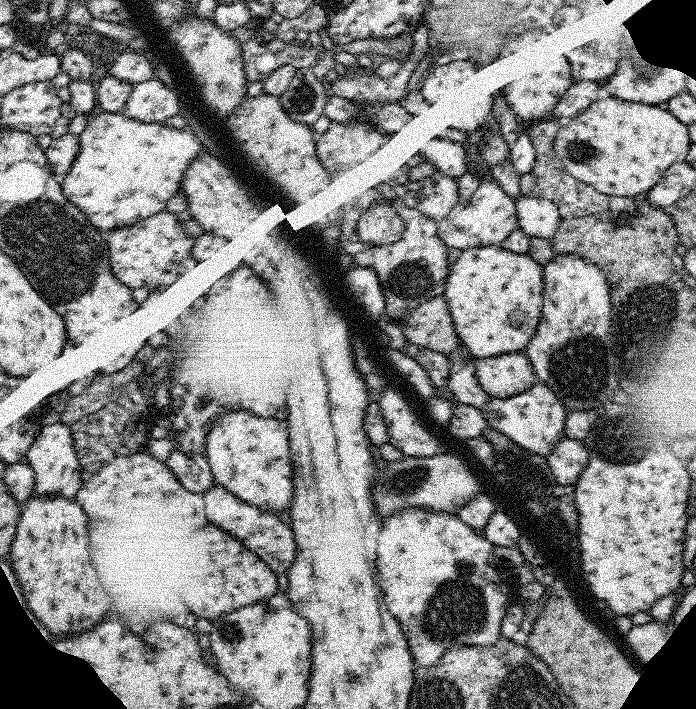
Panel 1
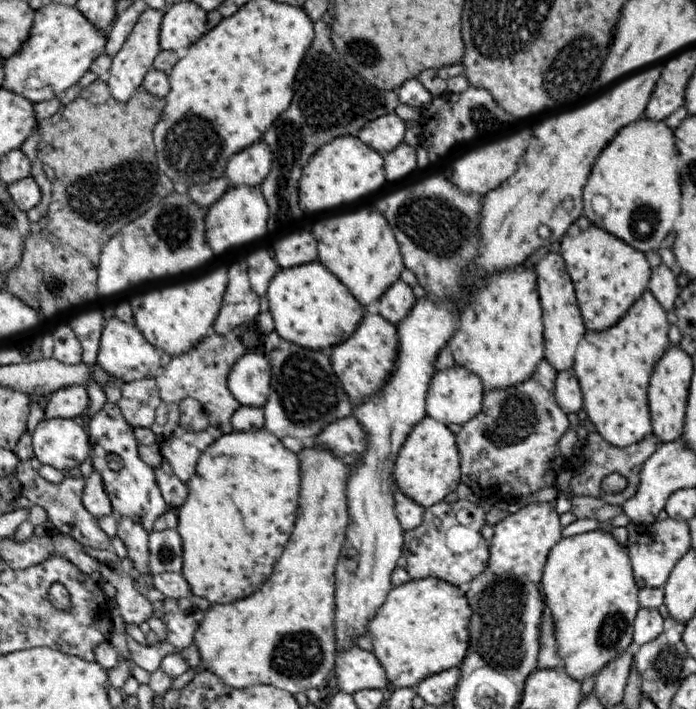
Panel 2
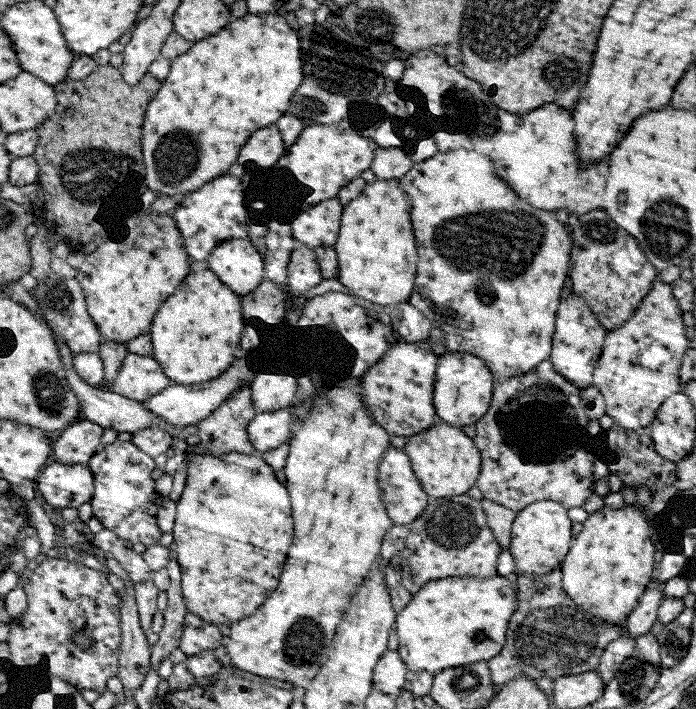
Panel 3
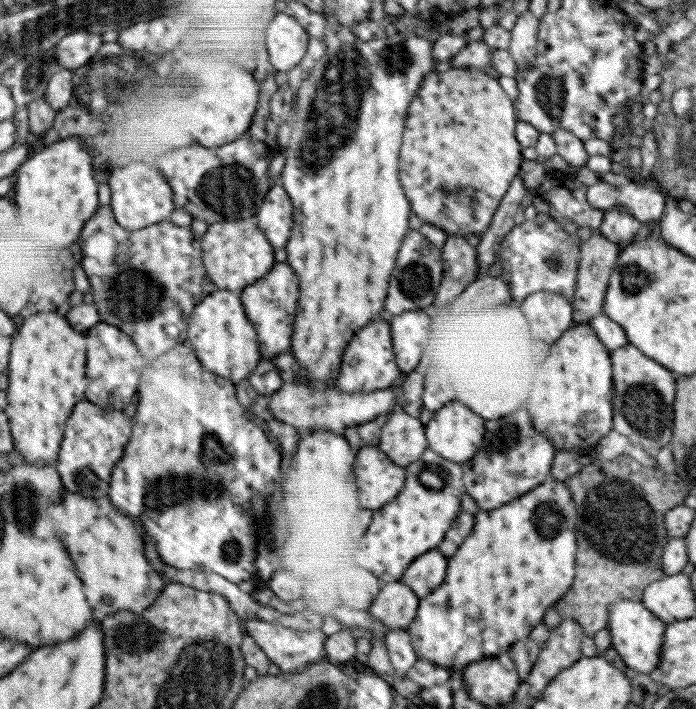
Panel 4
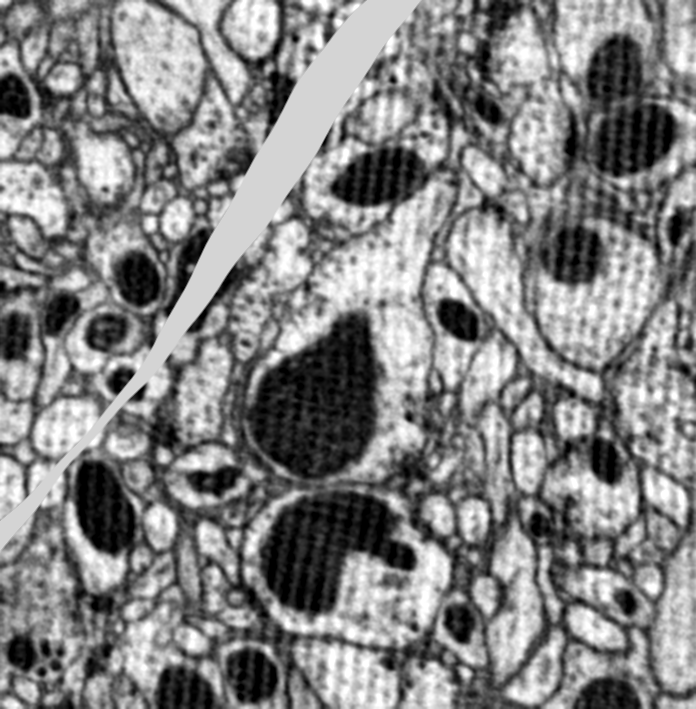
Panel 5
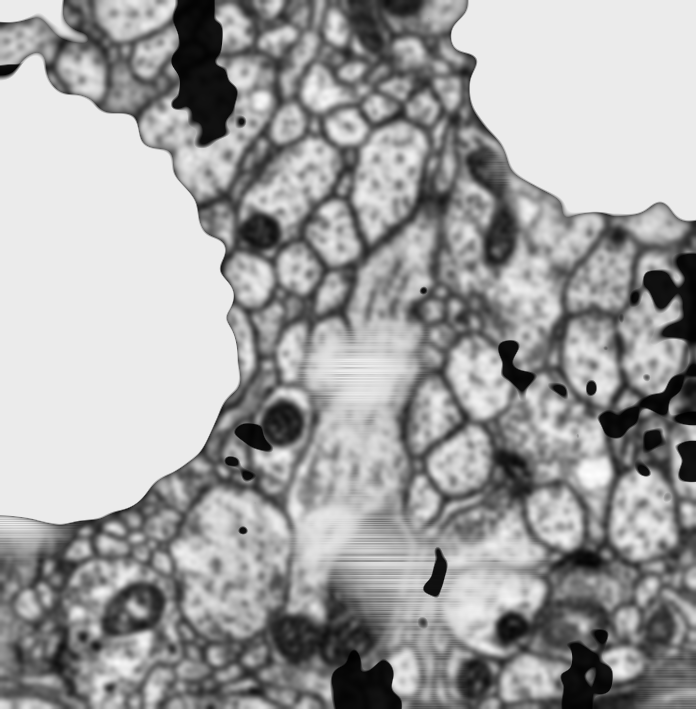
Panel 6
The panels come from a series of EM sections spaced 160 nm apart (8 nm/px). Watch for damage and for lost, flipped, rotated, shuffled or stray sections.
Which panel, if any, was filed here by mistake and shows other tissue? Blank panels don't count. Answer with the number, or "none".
5

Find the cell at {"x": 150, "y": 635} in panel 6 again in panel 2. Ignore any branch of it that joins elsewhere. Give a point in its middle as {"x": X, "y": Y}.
{"x": 21, "y": 604}

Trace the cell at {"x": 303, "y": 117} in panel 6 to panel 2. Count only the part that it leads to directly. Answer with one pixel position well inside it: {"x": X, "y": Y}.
{"x": 248, "y": 168}

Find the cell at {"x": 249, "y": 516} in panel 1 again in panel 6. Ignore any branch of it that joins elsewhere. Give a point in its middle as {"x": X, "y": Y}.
{"x": 589, "y": 360}

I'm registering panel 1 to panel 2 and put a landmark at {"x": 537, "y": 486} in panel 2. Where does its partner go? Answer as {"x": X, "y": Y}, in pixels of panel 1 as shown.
{"x": 138, "y": 389}

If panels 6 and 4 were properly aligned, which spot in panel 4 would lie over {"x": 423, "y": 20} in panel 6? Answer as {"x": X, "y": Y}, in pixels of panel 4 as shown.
{"x": 288, "y": 692}

